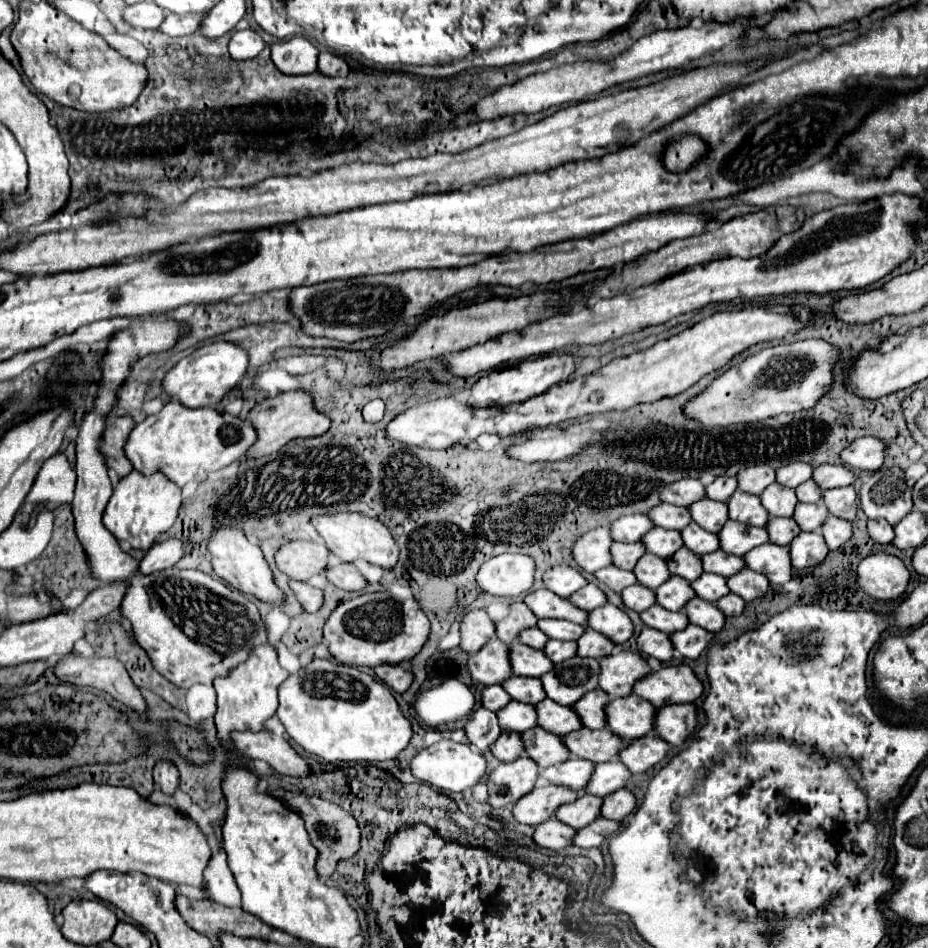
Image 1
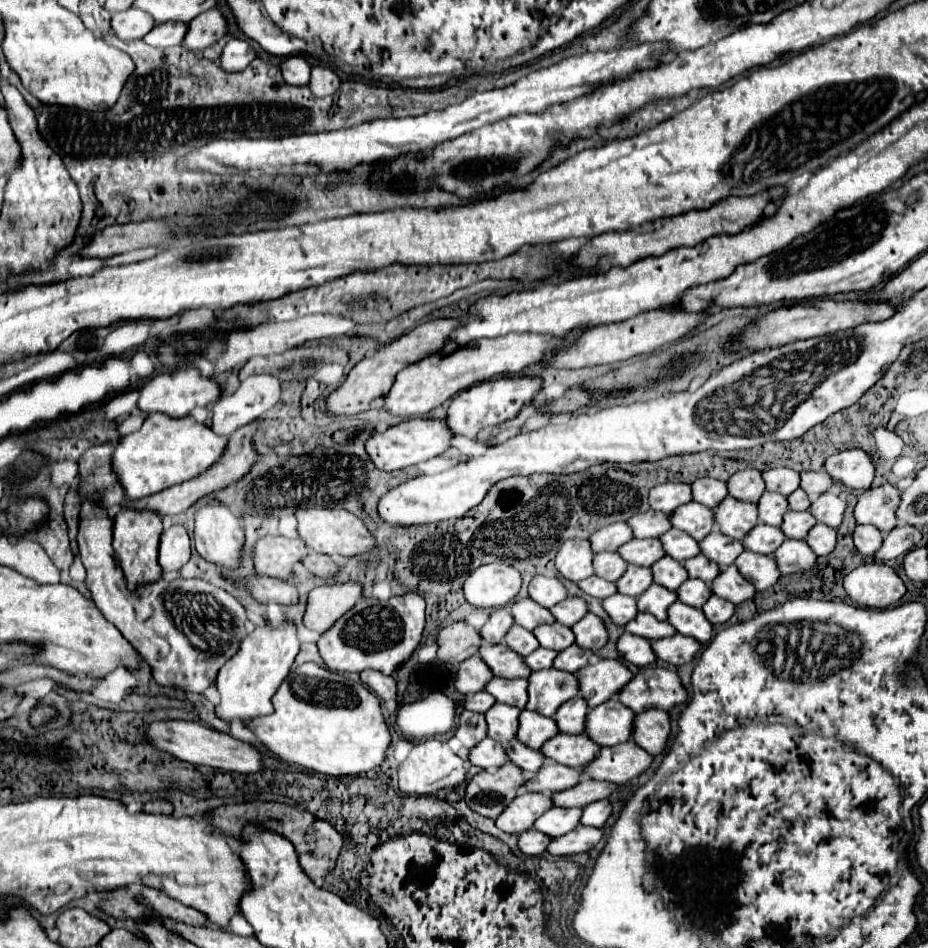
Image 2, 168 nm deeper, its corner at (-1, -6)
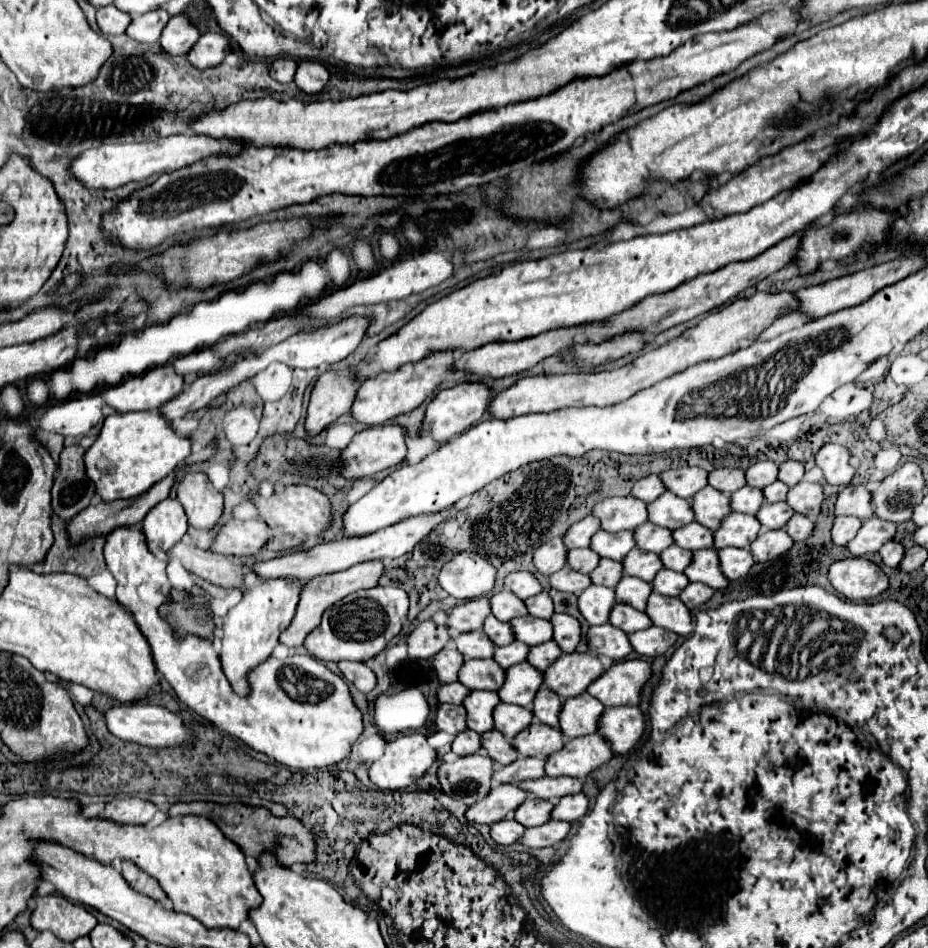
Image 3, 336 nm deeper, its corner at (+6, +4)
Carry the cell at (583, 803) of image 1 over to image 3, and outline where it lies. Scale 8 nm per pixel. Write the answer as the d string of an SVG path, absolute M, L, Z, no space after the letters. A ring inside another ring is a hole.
M527 798L525 804L521 804L513 812L513 818L519 824L523 824L525 828L529 828L529 826L541 826L541 824L545 824L549 820L551 810L553 810L553 804L551 802L537 800L537 798Z

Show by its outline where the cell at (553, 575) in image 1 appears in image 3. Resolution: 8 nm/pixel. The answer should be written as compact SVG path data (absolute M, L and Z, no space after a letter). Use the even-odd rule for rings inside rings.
M513 572L505 576L505 588L511 590L521 600L527 600L543 590L531 572Z

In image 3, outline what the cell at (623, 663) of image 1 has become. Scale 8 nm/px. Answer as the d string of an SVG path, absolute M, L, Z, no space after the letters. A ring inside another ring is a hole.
M591 652L561 654L543 674L545 688L553 690L561 698L573 698L587 690L591 680L601 676L603 664Z

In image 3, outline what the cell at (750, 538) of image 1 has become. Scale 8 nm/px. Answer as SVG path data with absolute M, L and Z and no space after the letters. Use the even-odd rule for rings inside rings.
M691 522L683 528L677 528L671 532L673 542L681 548L687 546L687 550L699 550L699 548L713 548L713 532L697 522Z

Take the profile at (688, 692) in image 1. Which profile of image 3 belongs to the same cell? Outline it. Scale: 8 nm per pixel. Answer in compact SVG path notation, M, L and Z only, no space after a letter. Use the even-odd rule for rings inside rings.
M621 660L605 670L587 692L595 696L605 708L611 706L637 706L643 684L651 676L651 666L645 660Z

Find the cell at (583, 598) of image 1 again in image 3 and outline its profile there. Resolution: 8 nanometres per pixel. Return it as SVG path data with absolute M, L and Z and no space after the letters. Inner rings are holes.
M539 592L537 596L525 600L525 606L527 606L529 616L533 616L533 618L549 620L553 616L553 602L547 592Z

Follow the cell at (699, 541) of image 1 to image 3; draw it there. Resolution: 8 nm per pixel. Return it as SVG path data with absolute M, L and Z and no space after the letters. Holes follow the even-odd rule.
M645 522L641 524L641 528L633 530L633 540L635 540L635 546L645 550L645 552L663 552L667 546L673 544L673 538L671 538L671 532L661 528L661 526L655 526L651 522Z

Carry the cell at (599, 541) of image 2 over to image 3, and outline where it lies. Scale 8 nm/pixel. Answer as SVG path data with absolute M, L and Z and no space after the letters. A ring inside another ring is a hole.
M587 516L583 520L579 520L577 524L569 526L569 530L565 532L563 540L565 540L565 548L587 548L591 536L599 530L599 520L593 516Z

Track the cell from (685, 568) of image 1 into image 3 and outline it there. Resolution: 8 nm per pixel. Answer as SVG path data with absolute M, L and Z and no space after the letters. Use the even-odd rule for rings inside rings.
M633 548L621 564L623 564L625 576L635 576L635 578L641 578L645 582L651 582L655 578L655 574L663 568L661 558L657 554L643 552L643 550L637 550L637 548Z

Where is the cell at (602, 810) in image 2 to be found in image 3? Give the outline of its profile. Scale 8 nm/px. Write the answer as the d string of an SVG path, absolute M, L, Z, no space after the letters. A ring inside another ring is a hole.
M577 792L577 794L569 794L569 796L563 796L555 808L553 808L553 820L563 820L563 822L575 822L579 820L583 814L587 812L587 798L583 792Z

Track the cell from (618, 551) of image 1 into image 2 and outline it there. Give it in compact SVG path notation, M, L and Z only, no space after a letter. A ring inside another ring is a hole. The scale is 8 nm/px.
M600 552L594 558L594 572L612 582L616 582L626 568L628 568L628 562L624 562L616 552Z

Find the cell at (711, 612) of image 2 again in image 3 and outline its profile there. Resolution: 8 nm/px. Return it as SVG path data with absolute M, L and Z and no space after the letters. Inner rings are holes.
M689 582L689 584L681 590L681 594L679 594L681 602L683 602L689 610L699 608L699 606L701 606L705 600L709 600L711 596L713 596L713 588L705 586L705 584L699 584L699 582Z

